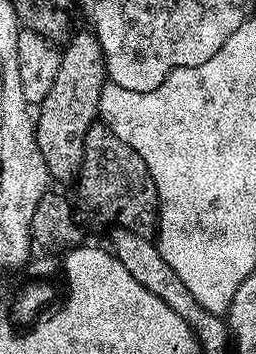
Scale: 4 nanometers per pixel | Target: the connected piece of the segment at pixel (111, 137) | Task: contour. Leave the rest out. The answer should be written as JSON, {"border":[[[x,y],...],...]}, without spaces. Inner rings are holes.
{"border":[[[95,122],[86,135],[77,184],[83,202],[96,215],[111,220],[111,225],[143,234],[155,231],[158,223],[158,191],[152,174],[146,163],[135,157],[132,146],[116,138],[113,130],[101,122]]]}

